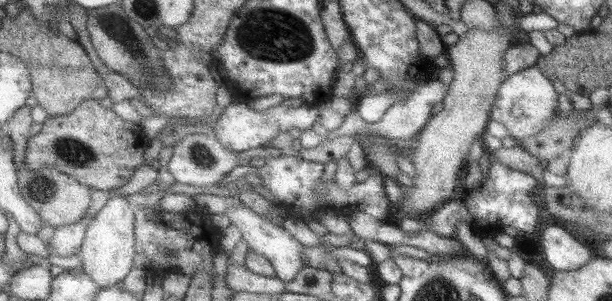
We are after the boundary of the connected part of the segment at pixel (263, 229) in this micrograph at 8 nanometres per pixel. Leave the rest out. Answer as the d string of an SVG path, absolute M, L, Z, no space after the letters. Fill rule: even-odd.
M242 204L242 207L230 209L227 216L232 225L240 228L245 241L249 245L248 248L257 253L266 255L272 261L276 269L277 277L281 278L284 282L287 283L294 280L298 276L298 273L309 264L305 247L296 240L296 238L293 238L290 232L266 220L262 214L258 214Z

